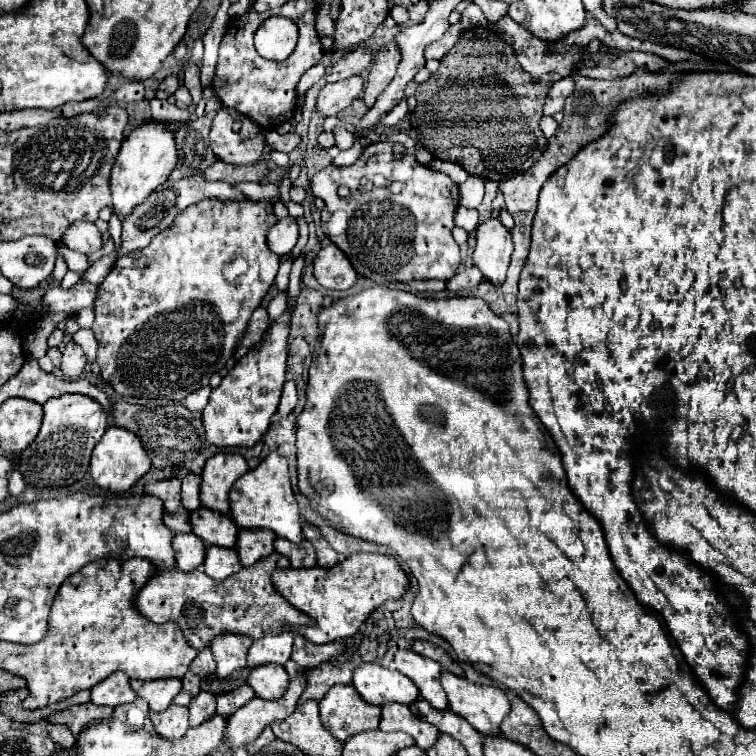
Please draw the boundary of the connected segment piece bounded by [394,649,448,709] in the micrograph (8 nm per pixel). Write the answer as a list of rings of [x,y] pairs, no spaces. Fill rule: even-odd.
[[[400,649],[400,653],[394,657],[394,667],[416,683],[422,699],[426,699],[430,705],[436,709],[448,707],[448,699],[440,687],[440,665],[434,659],[422,657],[412,649]]]

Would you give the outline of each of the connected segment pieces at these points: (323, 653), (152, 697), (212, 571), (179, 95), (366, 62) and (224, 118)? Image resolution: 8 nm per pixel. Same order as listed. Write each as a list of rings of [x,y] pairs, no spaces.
[[[296,635],[294,649],[292,649],[292,661],[296,661],[298,665],[302,665],[306,669],[314,669],[322,661],[330,661],[330,659],[338,657],[342,653],[342,649],[344,647],[338,641],[332,641],[328,645],[314,645],[314,643],[306,641],[304,637]]]
[[[168,677],[168,679],[160,679],[160,681],[132,679],[130,685],[138,697],[148,701],[152,711],[164,711],[172,703],[174,695],[182,689],[182,681],[176,677],[172,677],[172,679]]]
[[[216,545],[208,547],[206,559],[204,559],[204,571],[216,581],[222,581],[230,575],[234,575],[240,569],[240,559],[236,557],[234,549],[216,549]]]
[[[178,85],[174,99],[176,99],[176,105],[182,109],[188,109],[192,105],[192,97],[190,97],[190,91],[186,89],[186,85]]]
[[[356,47],[352,51],[346,51],[334,65],[332,71],[326,75],[328,83],[340,81],[340,79],[348,79],[352,75],[360,75],[362,71],[366,71],[372,65],[372,51],[370,47]]]
[[[220,109],[218,115],[214,117],[214,123],[212,123],[212,131],[210,131],[210,145],[212,145],[212,151],[216,153],[216,157],[224,163],[230,163],[230,165],[252,165],[256,163],[266,145],[264,145],[264,133],[266,131],[260,131],[258,135],[254,137],[248,137],[248,139],[242,139],[240,133],[236,133],[232,129],[232,117]]]

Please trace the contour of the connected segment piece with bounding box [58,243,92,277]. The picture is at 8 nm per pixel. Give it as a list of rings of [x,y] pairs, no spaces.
[[[58,243],[58,253],[64,255],[68,269],[74,271],[74,273],[78,273],[80,277],[84,277],[84,273],[86,273],[86,271],[90,269],[90,265],[92,265],[92,261],[88,259],[88,255],[84,255],[84,253],[76,253],[76,251],[68,249],[68,247],[62,245],[62,243]]]

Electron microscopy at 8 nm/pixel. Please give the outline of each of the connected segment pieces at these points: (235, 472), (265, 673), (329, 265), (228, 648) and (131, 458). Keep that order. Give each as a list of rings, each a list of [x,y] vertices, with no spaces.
[[[218,453],[210,457],[202,469],[202,483],[200,483],[200,501],[204,507],[228,513],[228,491],[238,477],[248,471],[248,463],[242,455],[234,453]]]
[[[260,665],[260,669],[250,669],[248,685],[262,699],[278,699],[288,687],[290,675],[282,665]]]
[[[332,243],[316,253],[314,277],[324,289],[350,289],[358,279],[348,257]]]
[[[224,633],[224,637],[216,637],[216,641],[212,641],[212,645],[210,645],[214,659],[218,663],[216,677],[224,679],[232,671],[248,667],[246,653],[248,653],[250,645],[252,645],[250,637],[240,637],[236,633]]]
[[[108,427],[104,437],[98,441],[96,449],[92,451],[92,459],[90,459],[90,475],[92,479],[108,491],[118,491],[118,493],[126,493],[148,469],[152,467],[152,461],[146,453],[146,449],[142,447],[140,439],[132,433],[126,431],[122,427]]]

